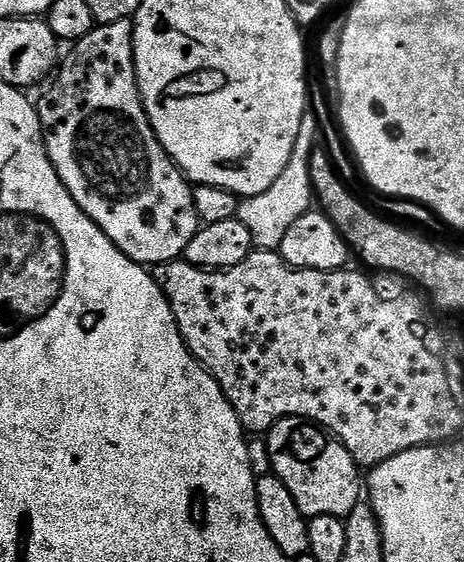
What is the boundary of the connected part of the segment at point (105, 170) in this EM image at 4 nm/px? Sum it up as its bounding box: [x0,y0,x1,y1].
[37,20,201,266]

